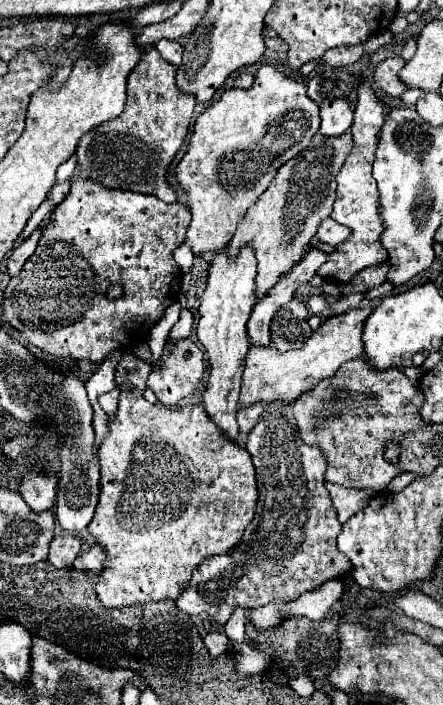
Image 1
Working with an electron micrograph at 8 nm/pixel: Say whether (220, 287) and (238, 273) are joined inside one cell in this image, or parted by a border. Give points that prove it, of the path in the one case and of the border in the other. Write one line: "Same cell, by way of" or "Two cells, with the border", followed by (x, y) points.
Same cell, by way of (229, 282)

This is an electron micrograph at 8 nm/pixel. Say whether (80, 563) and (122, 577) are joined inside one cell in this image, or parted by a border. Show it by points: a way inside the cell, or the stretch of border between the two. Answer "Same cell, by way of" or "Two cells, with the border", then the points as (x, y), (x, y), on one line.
Two cells, with the border (96, 543), (100, 544), (107, 551), (108, 554), (108, 562), (106, 568), (103, 570), (103, 572), (100, 573), (100, 575), (98, 575)

